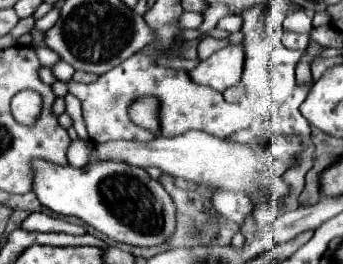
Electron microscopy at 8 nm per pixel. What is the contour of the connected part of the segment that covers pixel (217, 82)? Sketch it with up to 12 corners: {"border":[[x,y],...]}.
{"border":[[228,45],[190,73],[222,93],[242,77],[242,45]]}

